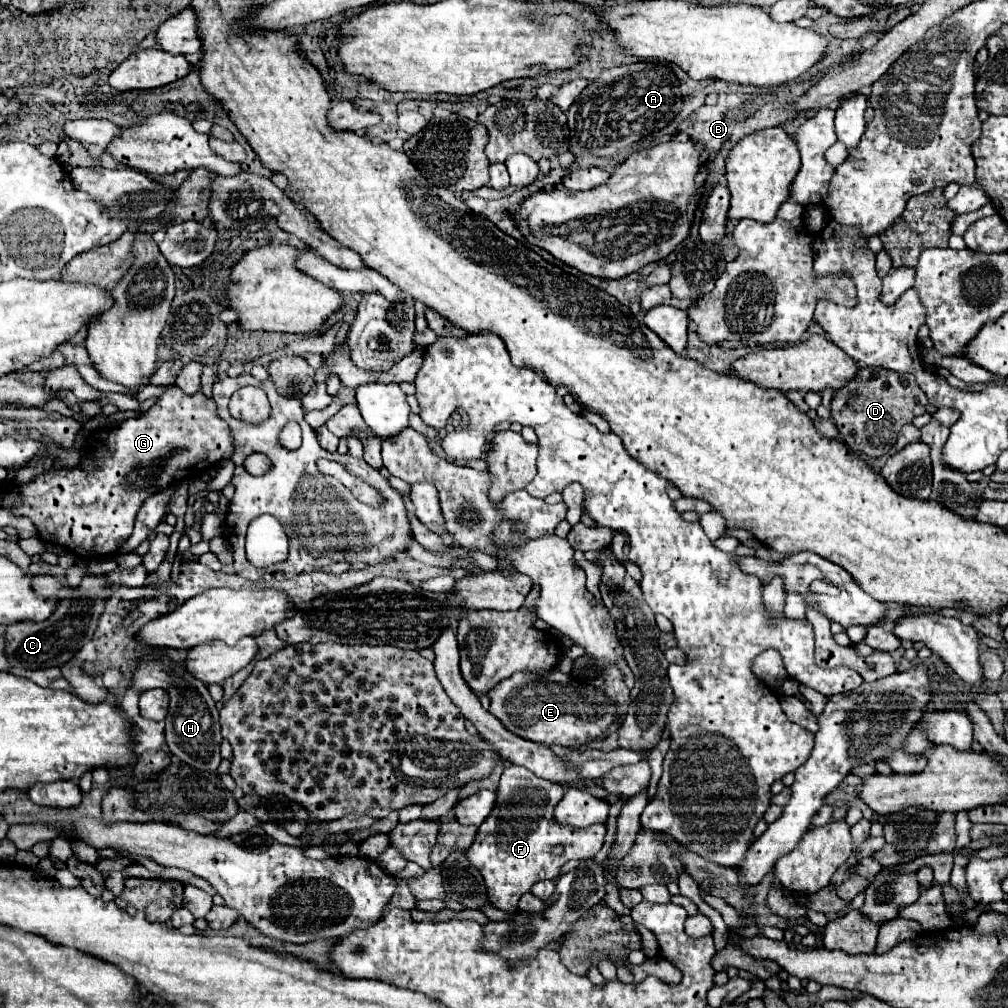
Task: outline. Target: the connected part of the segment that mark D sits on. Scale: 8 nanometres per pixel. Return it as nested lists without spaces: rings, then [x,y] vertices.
[[[865,366],[857,376],[839,388],[831,400],[831,418],[843,438],[843,442],[869,458],[889,454],[895,446],[897,434],[903,424],[909,424],[915,416],[925,414],[927,396],[919,390],[919,384],[911,374],[899,374],[885,368]]]

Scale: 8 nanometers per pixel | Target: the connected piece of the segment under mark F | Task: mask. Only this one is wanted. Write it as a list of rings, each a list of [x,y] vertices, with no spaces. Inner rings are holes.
[[[511,764],[505,768],[499,788],[495,810],[477,828],[473,846],[467,850],[469,862],[481,872],[489,902],[503,910],[515,912],[521,894],[529,892],[539,880],[557,880],[561,866],[575,858],[595,858],[605,838],[605,824],[593,824],[587,828],[561,825],[553,818],[553,808],[563,798],[563,786],[535,776],[523,766]],[[553,846],[563,846],[563,854],[551,854]]]

